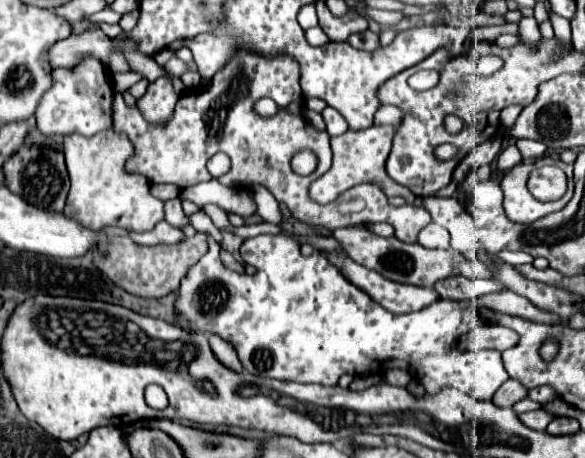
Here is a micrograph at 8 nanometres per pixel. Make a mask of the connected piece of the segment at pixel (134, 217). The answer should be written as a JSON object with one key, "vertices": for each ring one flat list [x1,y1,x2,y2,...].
{"vertices":[[113,129,101,131,93,137,73,133,65,137,63,153,71,179,63,215,79,219,83,227,93,227,93,231,105,225,149,231,163,219,163,201,151,195,149,181,143,175,131,175,123,169,127,157,133,153,133,145,123,133,115,133]]}

